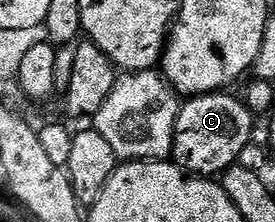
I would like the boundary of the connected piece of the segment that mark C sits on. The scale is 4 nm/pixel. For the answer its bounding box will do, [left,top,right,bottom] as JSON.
[171,91,254,178]

